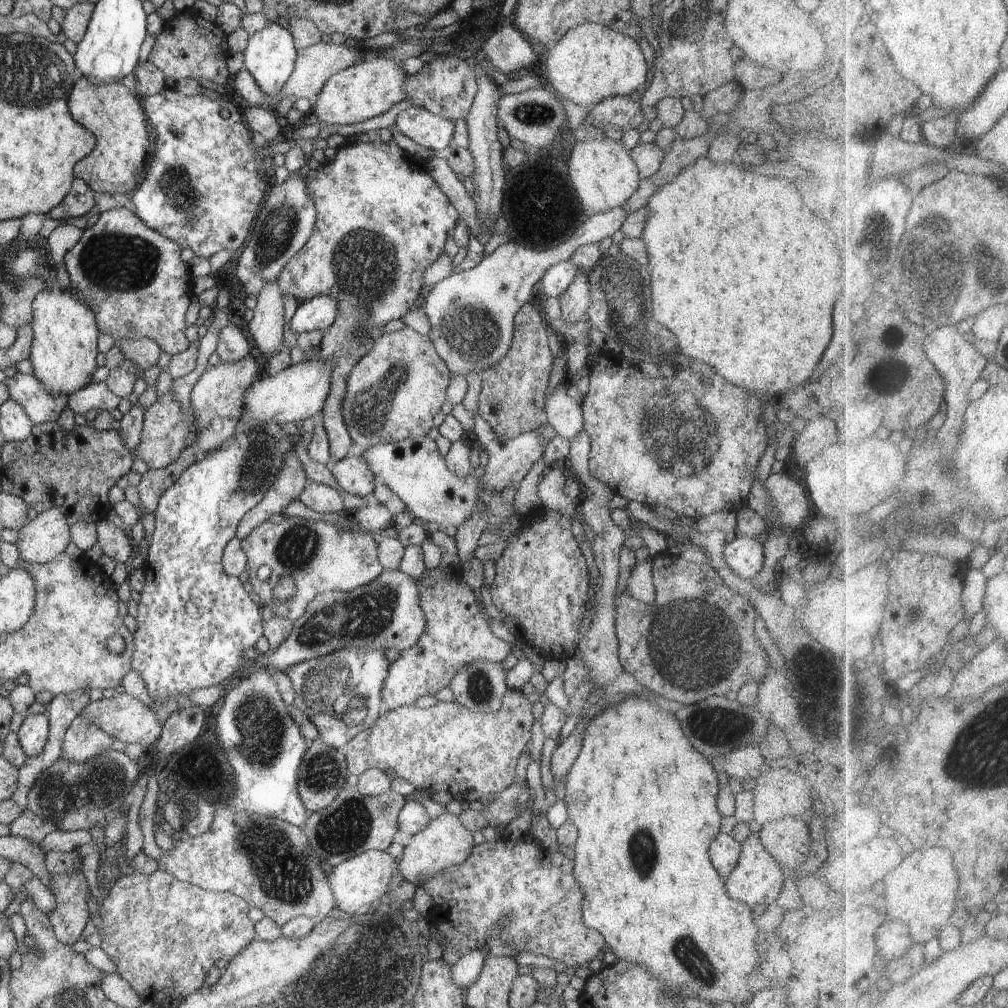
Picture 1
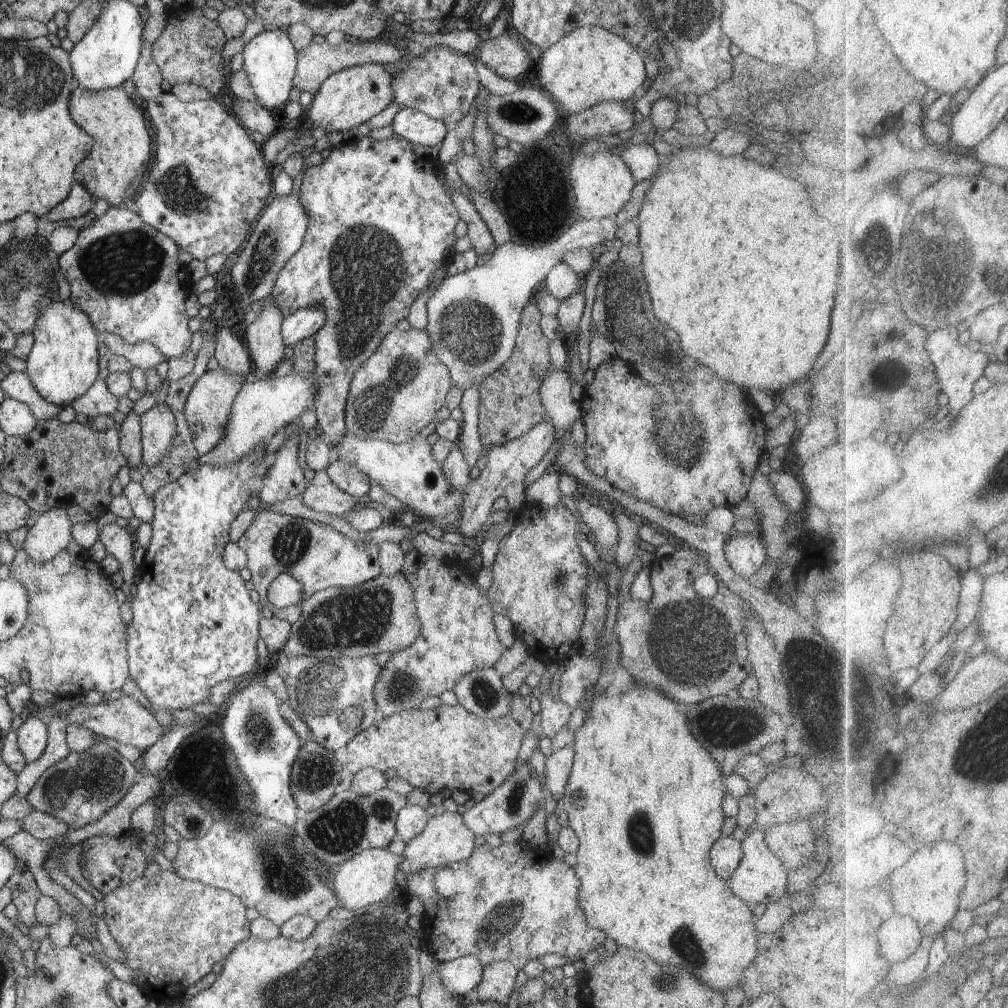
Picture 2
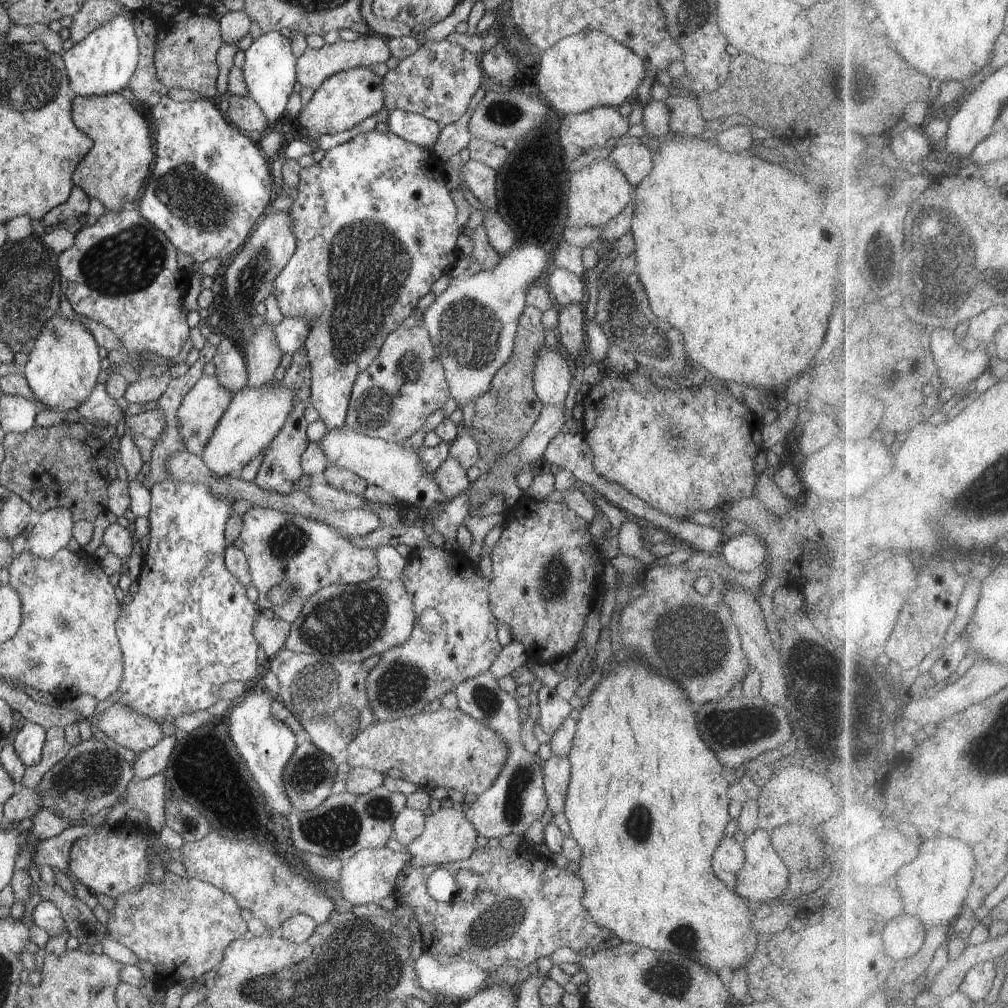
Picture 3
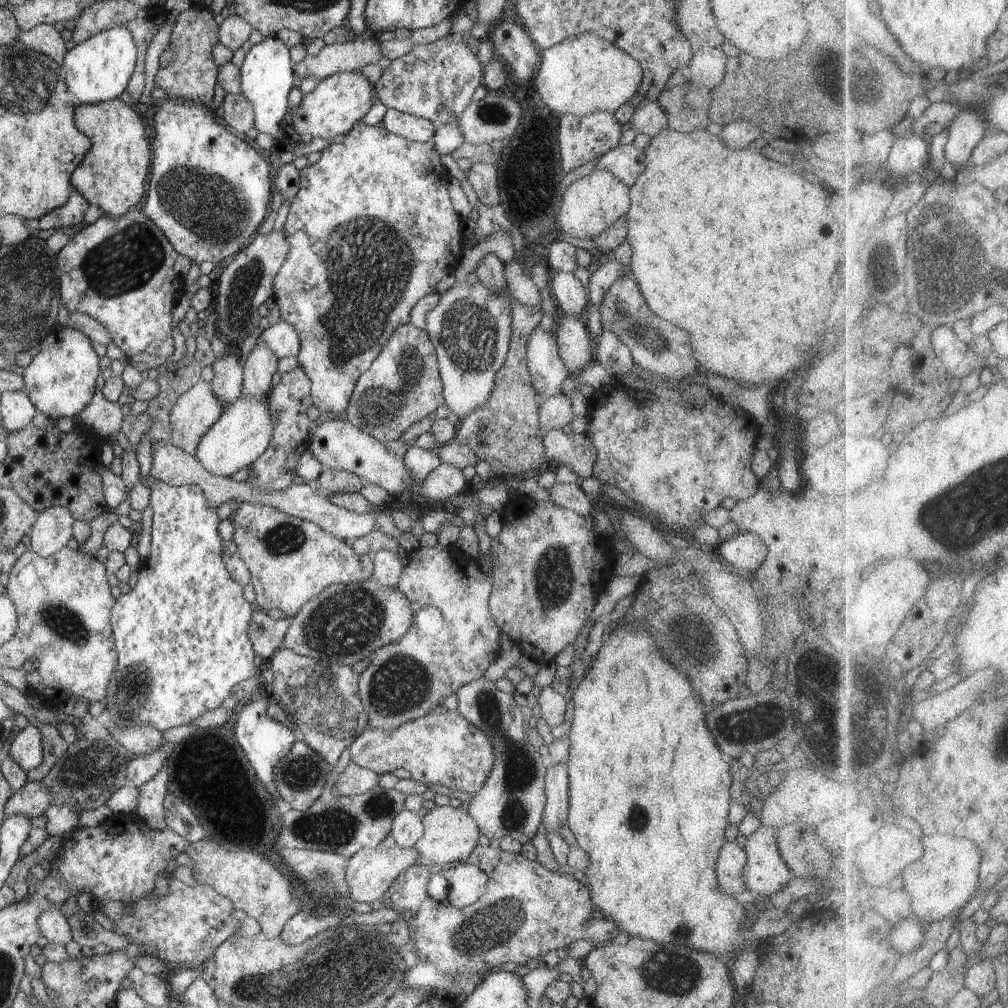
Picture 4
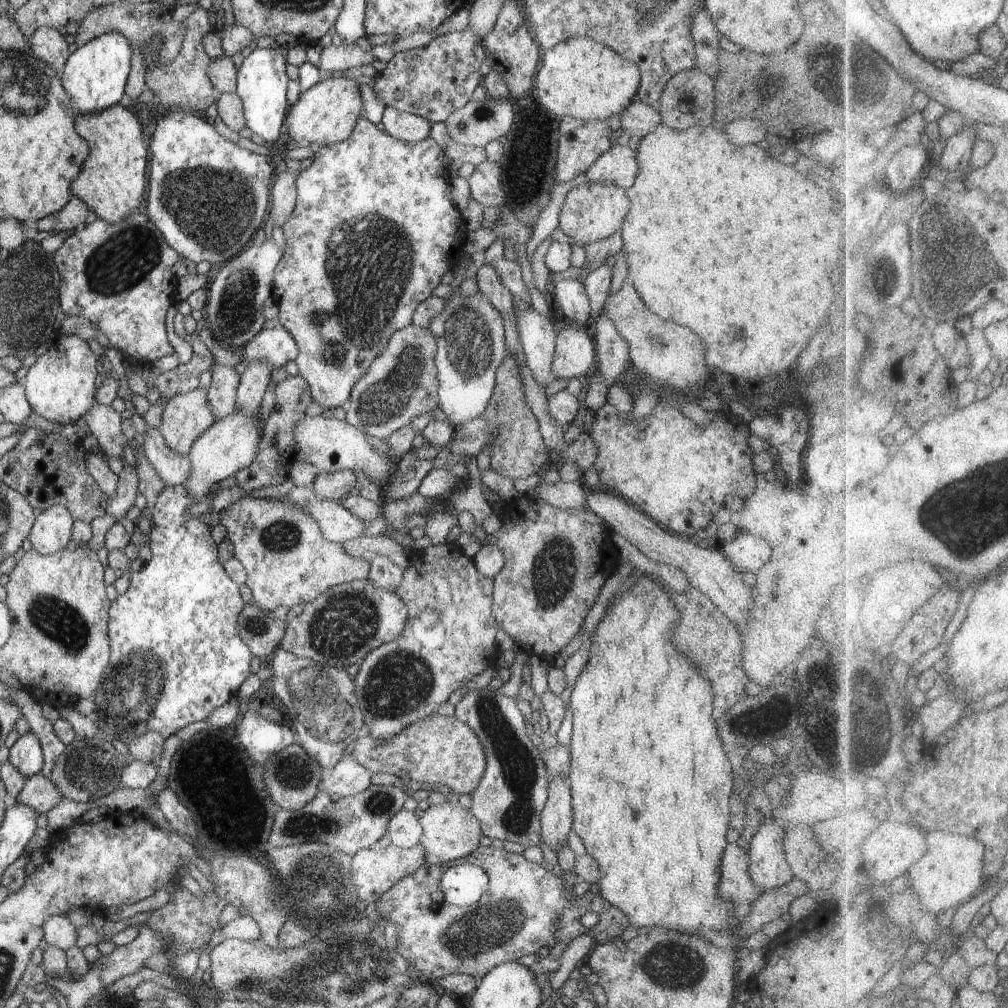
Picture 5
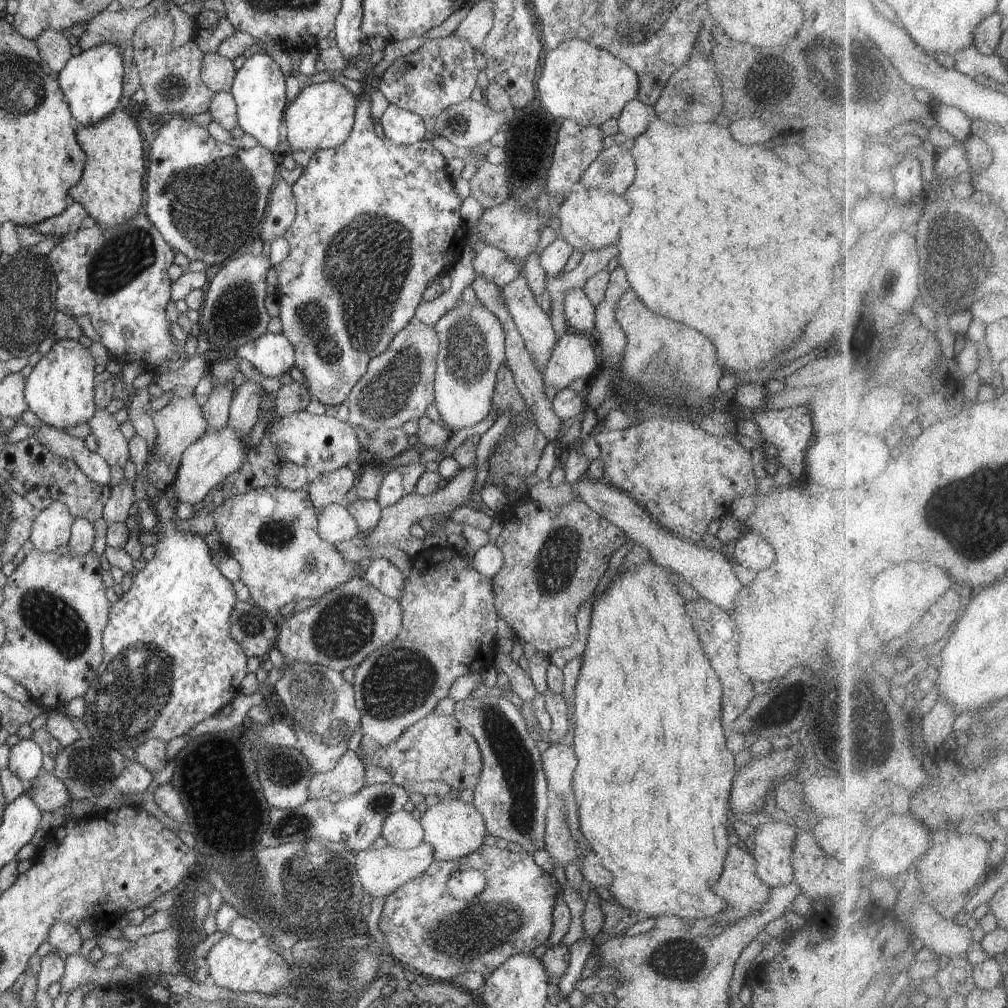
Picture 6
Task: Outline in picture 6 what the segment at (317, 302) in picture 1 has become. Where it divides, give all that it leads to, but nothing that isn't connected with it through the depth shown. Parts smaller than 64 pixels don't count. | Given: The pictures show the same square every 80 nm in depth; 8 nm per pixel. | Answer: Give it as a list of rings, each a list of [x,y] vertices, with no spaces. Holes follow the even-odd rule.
[[[266,332],[256,340],[240,345],[235,356],[251,362],[262,377],[279,379],[295,365],[294,347],[282,332],[278,335]]]

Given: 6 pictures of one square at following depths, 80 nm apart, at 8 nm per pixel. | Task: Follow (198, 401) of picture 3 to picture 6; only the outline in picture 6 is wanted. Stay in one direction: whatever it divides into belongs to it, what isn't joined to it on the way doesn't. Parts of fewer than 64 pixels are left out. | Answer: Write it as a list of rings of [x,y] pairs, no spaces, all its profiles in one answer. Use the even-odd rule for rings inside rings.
[[[173,396],[169,403],[165,403],[162,408],[156,412],[150,412],[150,416],[155,424],[156,444],[151,455],[147,456],[145,470],[147,470],[147,481],[163,492],[170,488],[174,480],[174,472],[180,464],[182,453],[192,443],[201,439],[207,430],[207,422],[203,415],[203,410],[196,403],[194,396],[183,399]]]

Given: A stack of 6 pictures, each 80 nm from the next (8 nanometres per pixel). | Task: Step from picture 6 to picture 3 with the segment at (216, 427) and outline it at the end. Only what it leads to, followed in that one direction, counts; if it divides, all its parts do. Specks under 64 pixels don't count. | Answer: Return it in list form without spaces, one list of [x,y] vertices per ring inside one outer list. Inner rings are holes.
[[[221,336],[221,343],[216,348],[213,358],[215,364],[215,377],[219,385],[235,395],[247,386],[247,366],[245,357],[234,346],[234,343]]]

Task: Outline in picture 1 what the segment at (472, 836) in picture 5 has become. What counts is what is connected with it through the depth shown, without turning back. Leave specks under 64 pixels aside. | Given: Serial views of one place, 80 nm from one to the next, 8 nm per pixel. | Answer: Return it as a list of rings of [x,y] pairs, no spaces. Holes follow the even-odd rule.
[[[445,812],[431,820],[421,832],[412,836],[410,844],[404,847],[404,855],[397,863],[396,869],[406,881],[422,887],[426,880],[434,878],[436,874],[448,870],[451,866],[464,864],[474,847],[472,833],[462,826],[459,816]]]

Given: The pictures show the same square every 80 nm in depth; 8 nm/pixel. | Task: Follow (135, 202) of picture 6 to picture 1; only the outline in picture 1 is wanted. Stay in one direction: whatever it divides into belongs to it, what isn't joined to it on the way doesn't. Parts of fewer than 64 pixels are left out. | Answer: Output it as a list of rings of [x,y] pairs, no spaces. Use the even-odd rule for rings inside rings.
[[[79,76],[74,82],[67,104],[74,121],[96,138],[92,152],[76,162],[73,177],[90,184],[95,194],[114,192],[130,195],[144,181],[144,164],[152,148],[148,140],[147,119],[137,95],[134,96],[122,81],[90,84],[90,80]]]

